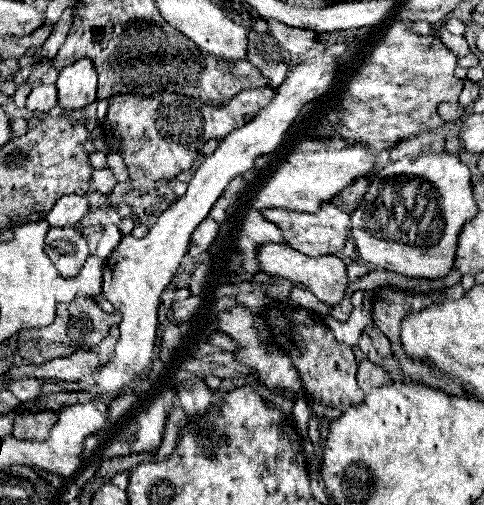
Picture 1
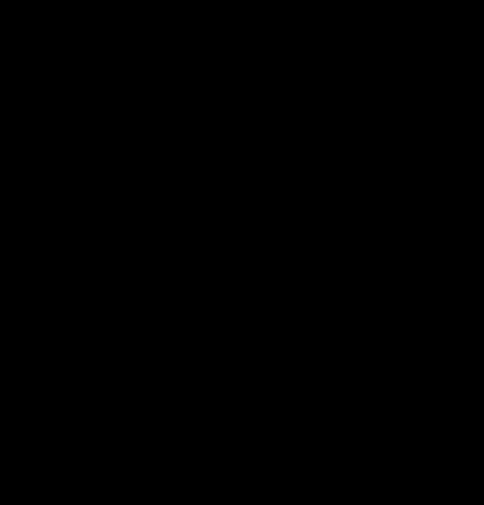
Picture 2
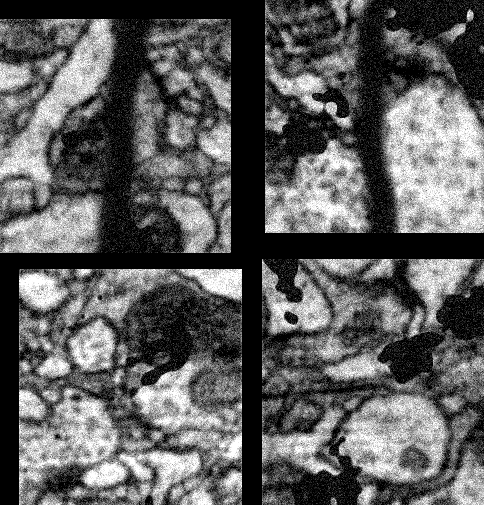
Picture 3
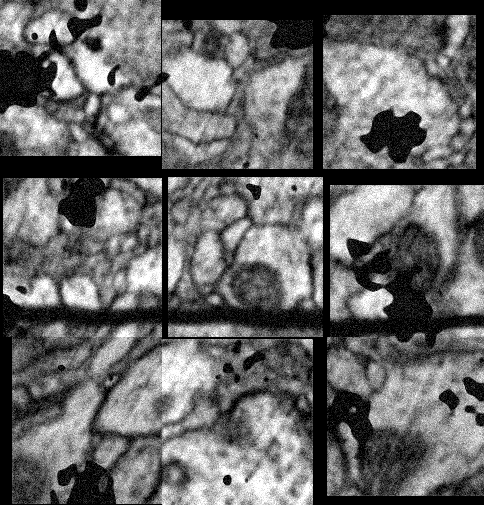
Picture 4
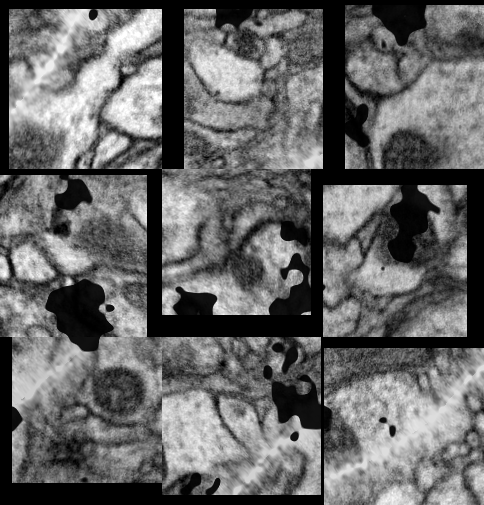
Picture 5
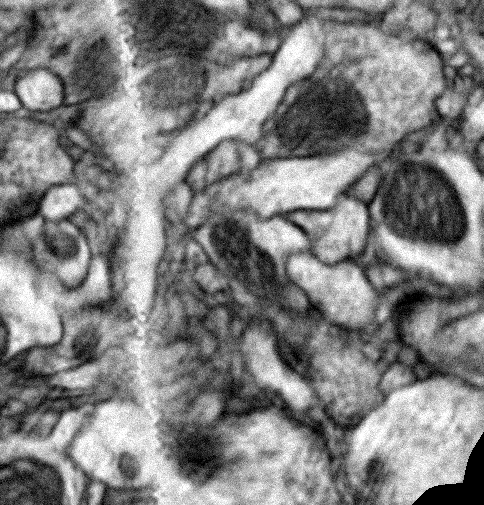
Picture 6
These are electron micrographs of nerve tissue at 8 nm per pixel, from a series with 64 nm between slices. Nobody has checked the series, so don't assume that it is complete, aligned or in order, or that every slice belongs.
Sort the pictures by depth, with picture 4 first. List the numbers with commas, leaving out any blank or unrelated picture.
4, 5, 1, 6, 3

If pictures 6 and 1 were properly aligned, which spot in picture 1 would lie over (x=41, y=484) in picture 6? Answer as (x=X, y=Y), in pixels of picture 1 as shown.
(x=39, y=490)

